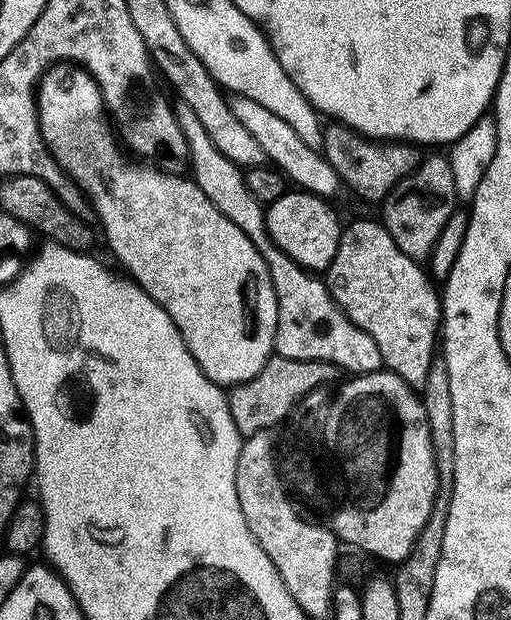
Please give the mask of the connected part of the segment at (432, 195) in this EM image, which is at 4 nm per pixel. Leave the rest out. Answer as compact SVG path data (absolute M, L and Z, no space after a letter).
M426 157L418 170L399 183L385 199L383 225L391 240L395 240L395 244L399 244L399 248L407 252L411 260L425 264L433 257L439 236L443 236L443 228L447 228L451 216L458 213L457 205L459 199L455 188L455 172L448 157Z

